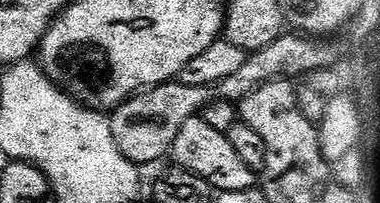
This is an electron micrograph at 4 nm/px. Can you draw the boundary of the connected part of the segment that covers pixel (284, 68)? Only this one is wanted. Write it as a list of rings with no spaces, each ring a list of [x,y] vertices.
[[[305,34],[293,35],[275,36],[263,49],[249,53],[244,66],[240,66],[236,74],[228,74],[228,78],[220,78],[220,82],[210,86],[188,86],[181,82],[171,82],[157,84],[154,88],[129,96],[108,116],[112,138],[120,154],[124,154],[124,158],[139,166],[154,164],[165,156],[167,159],[171,155],[176,134],[180,134],[180,126],[184,126],[188,118],[199,115],[203,111],[201,108],[208,107],[213,100],[241,102],[248,94],[269,80],[295,78],[294,76],[302,78],[308,72],[314,72],[317,68],[328,68],[335,63],[334,48],[330,42]]]

